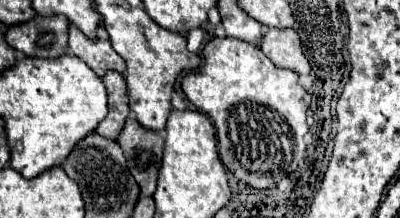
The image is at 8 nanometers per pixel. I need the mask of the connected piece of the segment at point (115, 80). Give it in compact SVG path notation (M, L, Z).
M107 72L103 78L103 84L107 88L107 106L109 106L109 114L107 118L103 118L103 122L97 126L97 134L105 136L105 138L117 138L127 116L129 116L129 106L127 106L127 88L125 88L125 78L119 72Z

